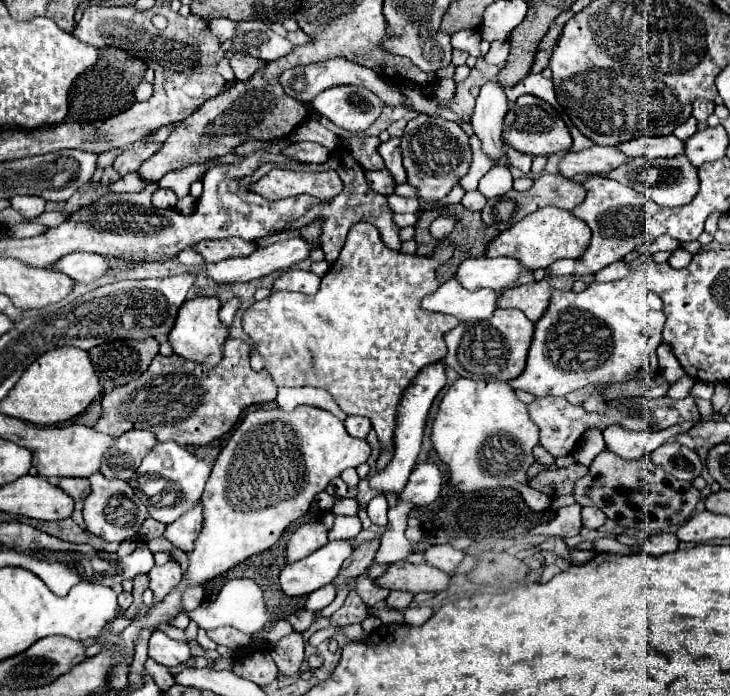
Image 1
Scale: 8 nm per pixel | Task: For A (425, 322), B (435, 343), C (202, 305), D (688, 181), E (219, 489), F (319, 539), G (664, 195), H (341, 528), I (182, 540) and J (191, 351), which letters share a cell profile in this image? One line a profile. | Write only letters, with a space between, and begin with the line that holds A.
A B
C J
D G
E
F
H
I

